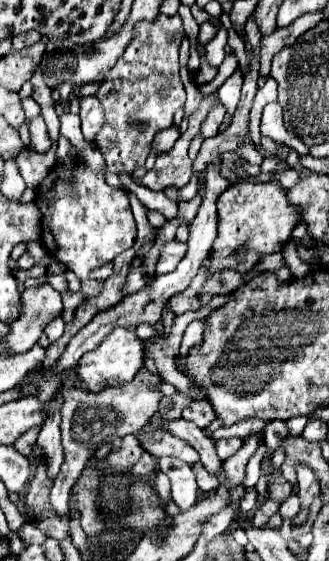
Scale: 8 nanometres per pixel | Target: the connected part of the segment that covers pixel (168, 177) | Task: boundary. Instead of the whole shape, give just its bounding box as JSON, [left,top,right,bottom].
[142,98,212,190]

